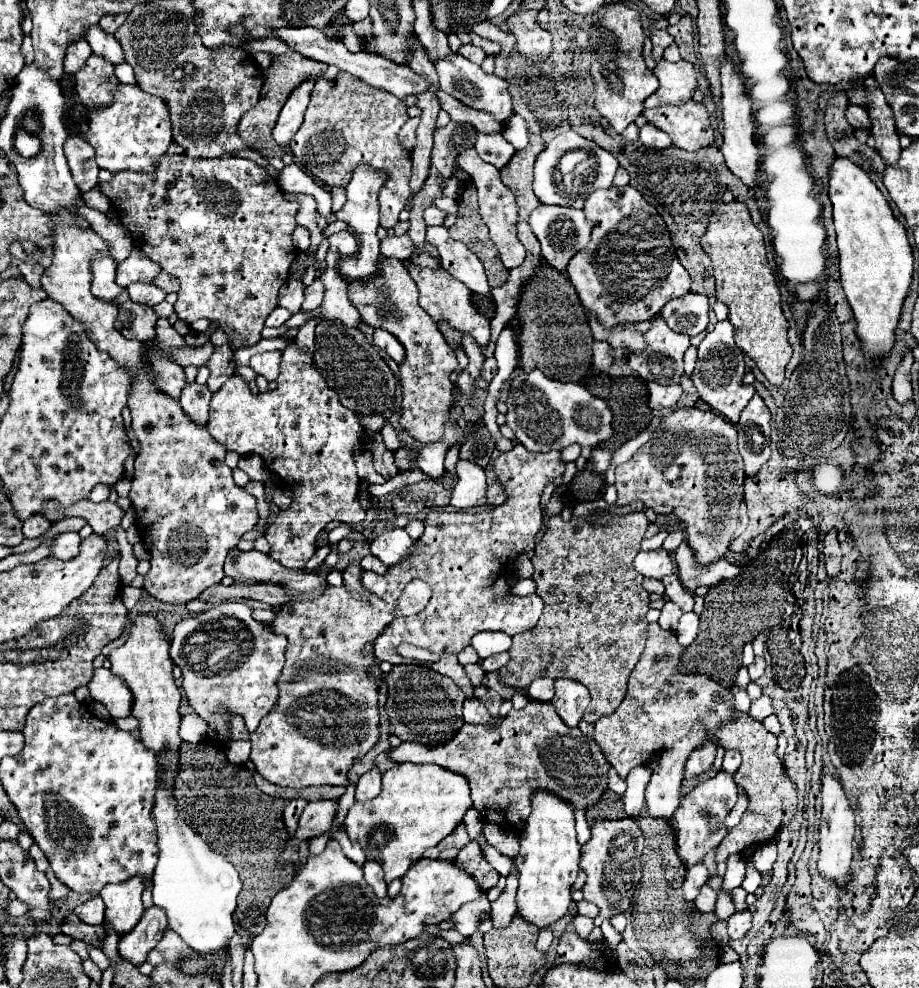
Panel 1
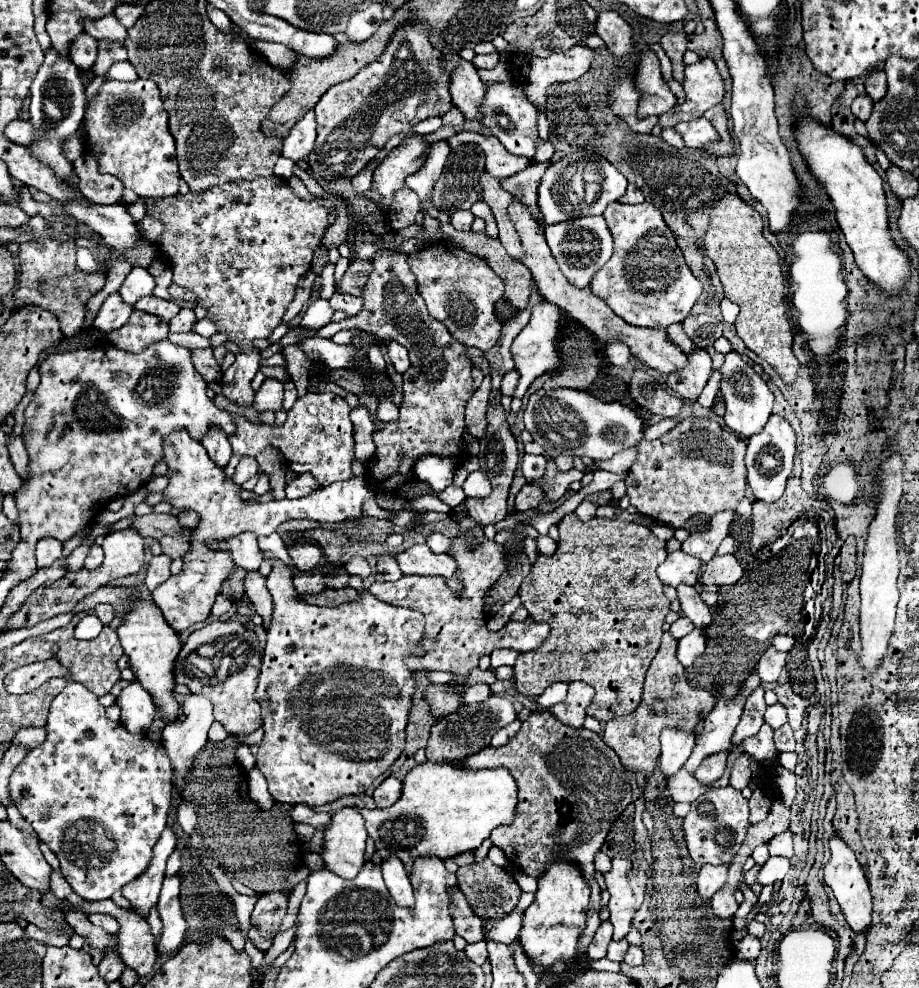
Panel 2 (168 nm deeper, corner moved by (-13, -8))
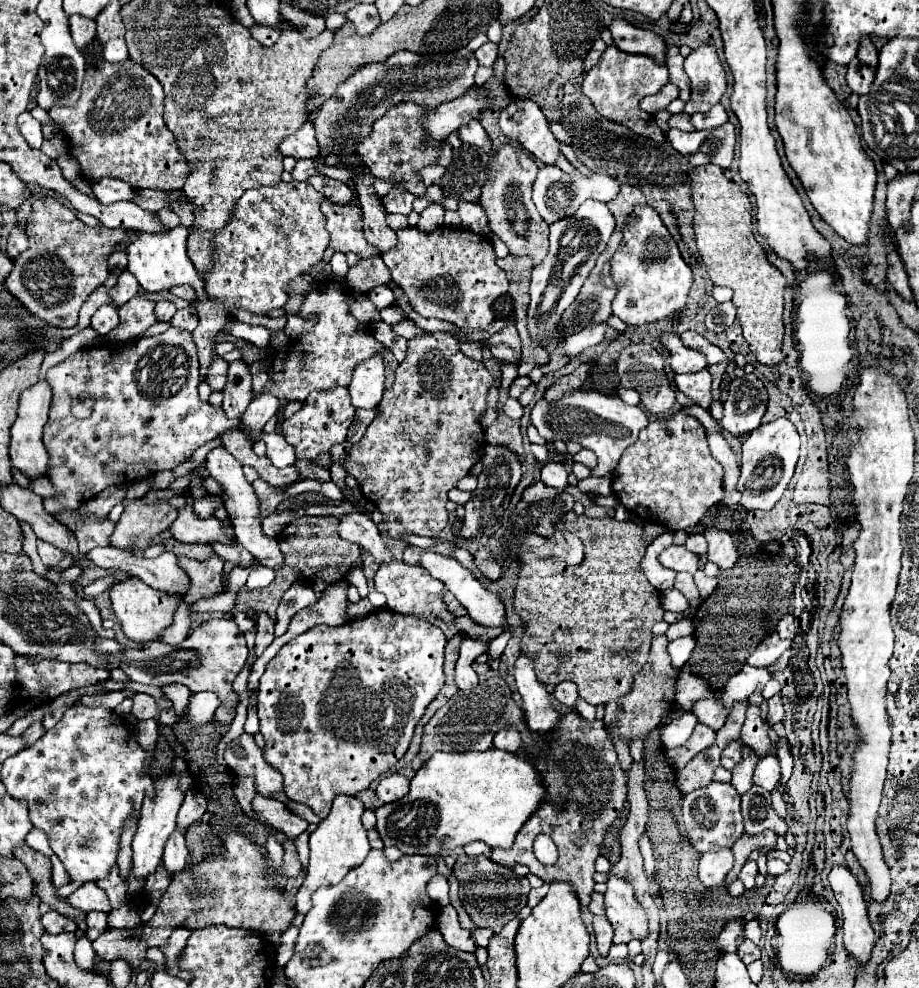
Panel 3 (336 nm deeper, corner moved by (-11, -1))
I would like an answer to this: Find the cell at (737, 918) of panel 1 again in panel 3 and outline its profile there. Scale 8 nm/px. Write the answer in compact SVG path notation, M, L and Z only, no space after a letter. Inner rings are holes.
M744 939L744 943L742 943L742 945L740 945L740 949L738 949L738 955L742 957L742 961L744 961L746 965L750 965L752 961L760 959L760 949L758 949L752 941Z

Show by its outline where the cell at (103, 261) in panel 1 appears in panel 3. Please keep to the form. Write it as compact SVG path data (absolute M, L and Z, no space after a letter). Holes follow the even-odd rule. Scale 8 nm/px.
M102 305L102 309L92 315L92 329L96 329L98 335L110 333L118 327L118 323L118 311L112 305Z

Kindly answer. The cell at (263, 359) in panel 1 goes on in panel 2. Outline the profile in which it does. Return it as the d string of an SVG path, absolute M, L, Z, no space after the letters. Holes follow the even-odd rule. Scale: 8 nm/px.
M266 378L260 386L260 390L256 392L254 398L254 406L264 412L264 410L280 410L282 408L282 398L284 398L284 382L274 380L274 378Z

